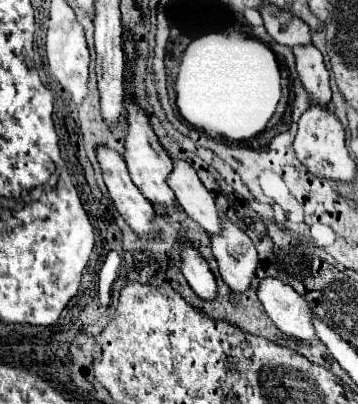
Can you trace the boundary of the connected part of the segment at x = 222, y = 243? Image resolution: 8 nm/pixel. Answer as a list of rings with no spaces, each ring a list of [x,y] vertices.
[[[220,220],[220,234],[210,234],[212,254],[218,260],[222,280],[234,290],[244,292],[256,272],[258,256],[254,242],[230,220]]]

